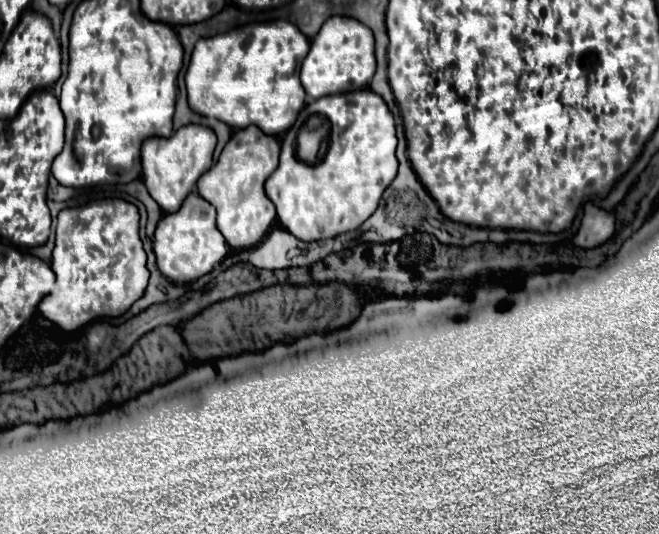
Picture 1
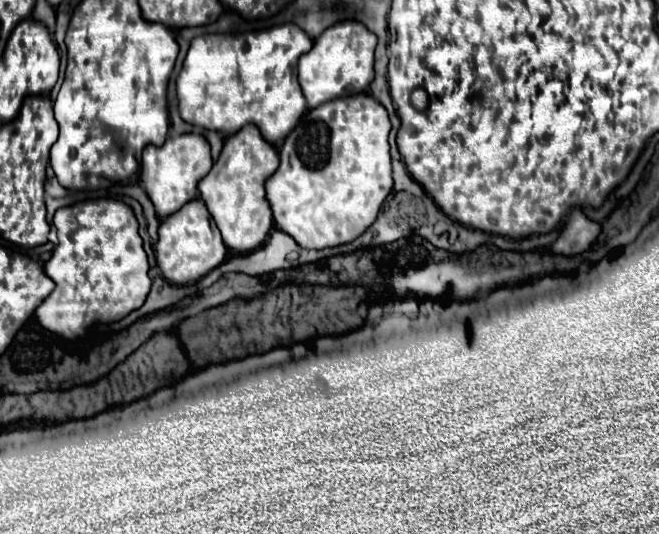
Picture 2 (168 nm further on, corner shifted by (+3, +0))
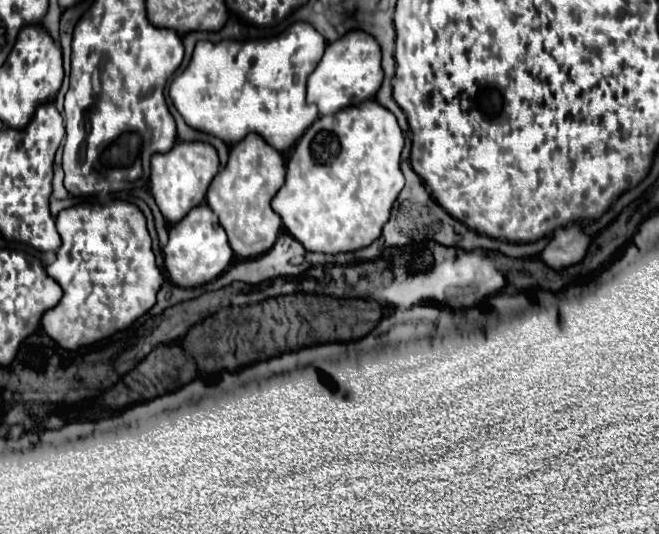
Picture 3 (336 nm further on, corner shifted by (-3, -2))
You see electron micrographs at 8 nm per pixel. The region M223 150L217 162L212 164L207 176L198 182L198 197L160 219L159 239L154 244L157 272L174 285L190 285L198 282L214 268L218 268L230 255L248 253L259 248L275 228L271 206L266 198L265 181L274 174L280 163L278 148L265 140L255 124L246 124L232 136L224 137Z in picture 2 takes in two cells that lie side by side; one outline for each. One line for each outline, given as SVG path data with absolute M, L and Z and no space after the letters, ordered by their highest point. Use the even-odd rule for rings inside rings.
M246 124L236 134L224 137L222 149L207 176L198 182L198 195L229 252L248 253L263 245L275 228L264 185L277 170L280 156L277 146L265 140L255 124Z
M199 196L160 221L159 239L154 244L156 270L171 284L193 286L211 270L218 268L230 255L219 229L213 225L213 217Z

